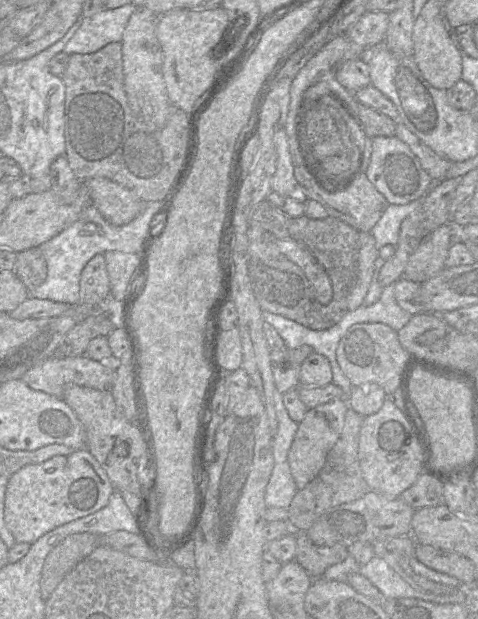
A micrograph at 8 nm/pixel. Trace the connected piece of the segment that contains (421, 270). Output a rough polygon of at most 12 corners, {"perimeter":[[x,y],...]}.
{"perimeter":[[454,224],[427,235],[403,278],[423,283],[445,268]]}

